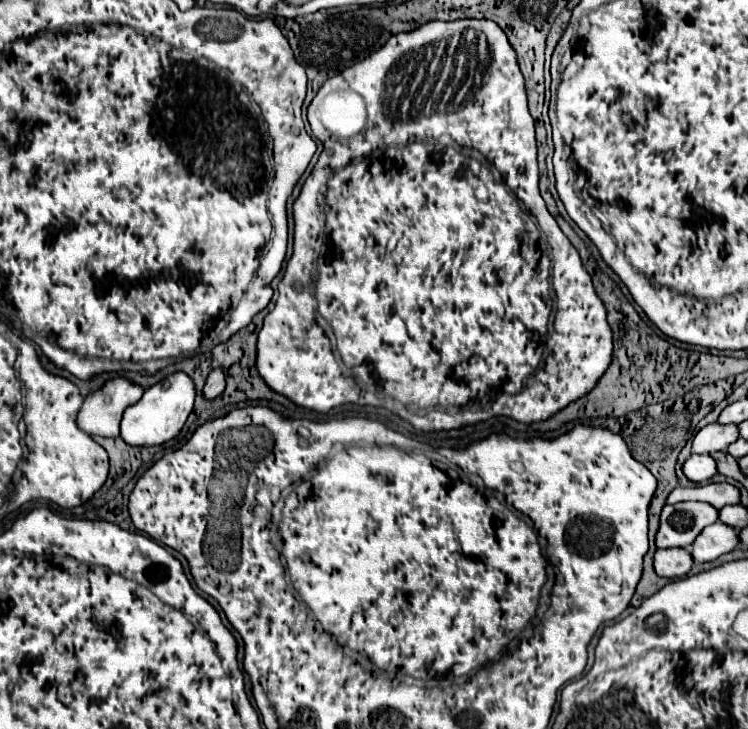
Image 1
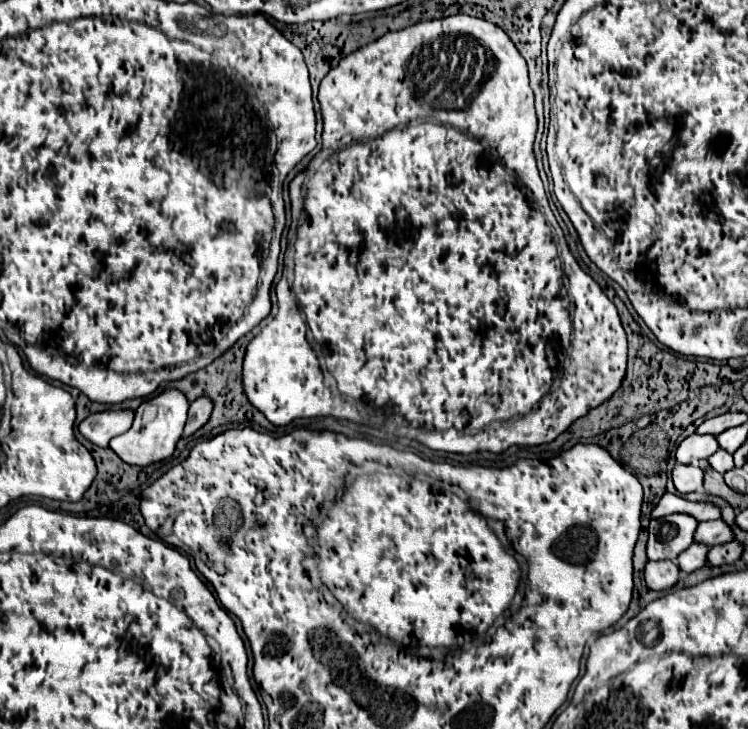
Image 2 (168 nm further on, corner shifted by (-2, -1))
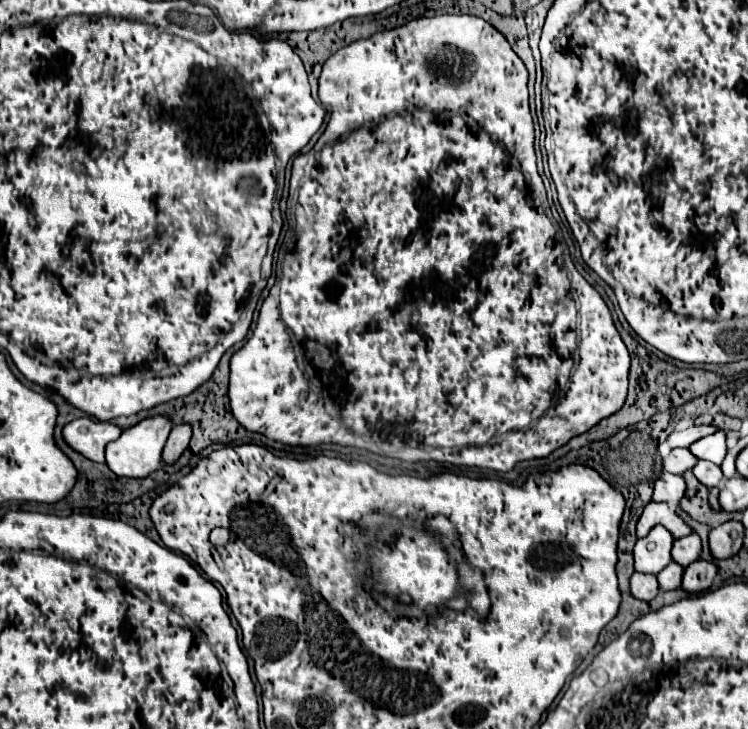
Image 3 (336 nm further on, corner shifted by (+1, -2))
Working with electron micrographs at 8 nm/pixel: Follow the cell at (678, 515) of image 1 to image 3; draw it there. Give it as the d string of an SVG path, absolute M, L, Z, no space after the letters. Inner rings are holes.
M662 526L650 530L646 538L640 538L634 546L634 570L642 574L658 574L670 564L670 548L674 538Z

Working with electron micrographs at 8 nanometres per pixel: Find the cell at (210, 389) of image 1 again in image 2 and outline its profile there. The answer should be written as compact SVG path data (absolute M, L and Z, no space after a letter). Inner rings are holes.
M199 397L197 401L193 401L189 407L189 419L183 429L183 435L191 435L199 427L203 427L211 415L211 409L213 409L213 403L209 401L209 397Z

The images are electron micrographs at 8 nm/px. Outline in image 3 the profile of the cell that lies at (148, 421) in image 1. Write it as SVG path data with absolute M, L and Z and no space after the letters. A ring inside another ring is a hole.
M152 416L138 422L136 426L124 430L118 440L106 446L106 466L116 476L122 476L122 478L146 478L150 472L162 466L160 456L170 430L172 430L172 422L166 416Z

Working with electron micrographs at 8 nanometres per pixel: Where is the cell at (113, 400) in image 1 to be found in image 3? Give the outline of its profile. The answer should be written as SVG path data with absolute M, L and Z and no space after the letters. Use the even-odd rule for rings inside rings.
M76 418L62 428L64 442L92 462L104 462L106 444L122 434L112 422L98 422L92 418Z

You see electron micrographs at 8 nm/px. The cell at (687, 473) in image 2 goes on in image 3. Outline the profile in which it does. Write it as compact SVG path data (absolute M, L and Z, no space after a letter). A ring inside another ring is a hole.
M662 472L662 476L654 482L654 494L652 494L652 502L668 502L668 504L678 504L682 494L686 490L686 484L682 480L682 476L670 474L670 472Z

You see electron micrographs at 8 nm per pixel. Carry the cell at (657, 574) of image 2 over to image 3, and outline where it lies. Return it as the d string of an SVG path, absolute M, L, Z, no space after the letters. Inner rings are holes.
M634 572L630 576L630 594L642 602L650 602L658 594L658 582L652 574Z

